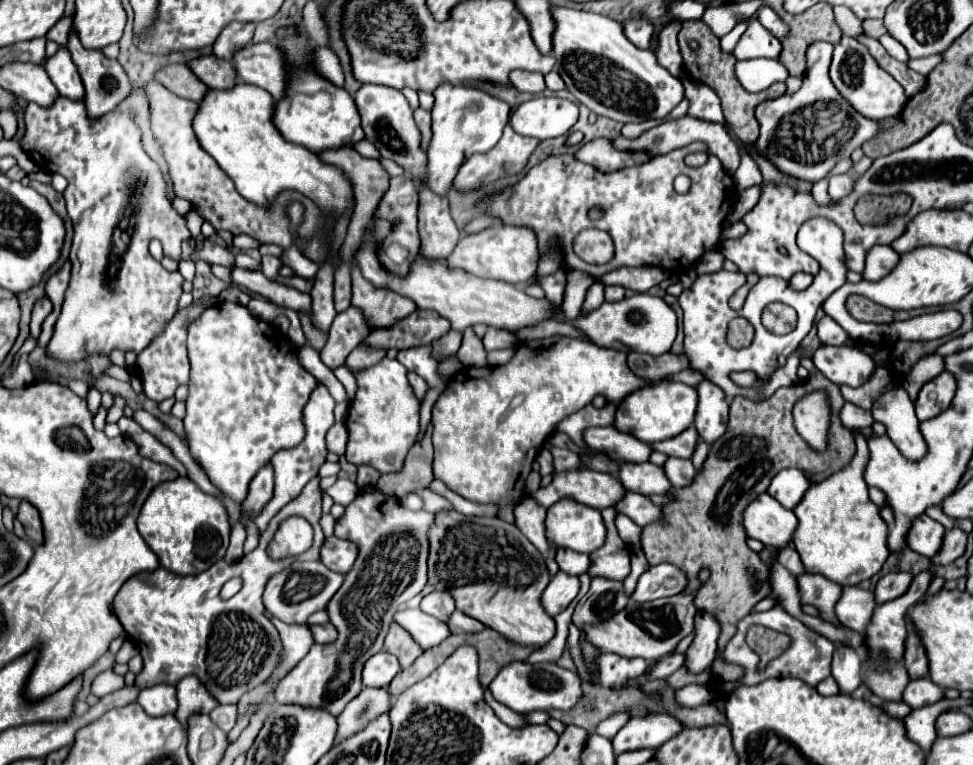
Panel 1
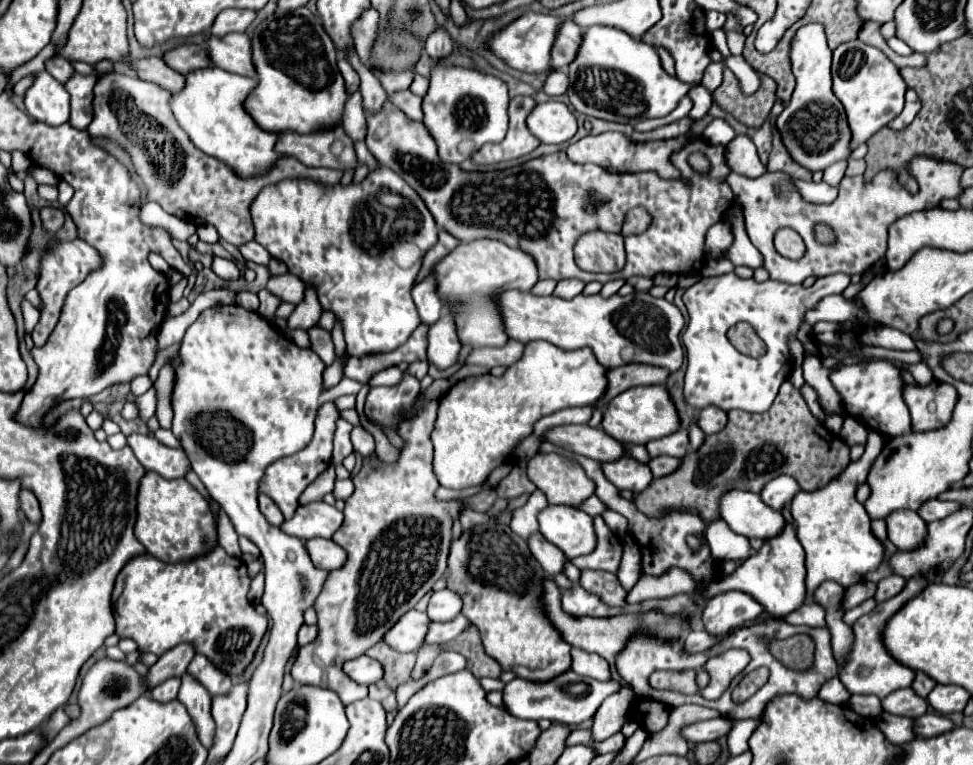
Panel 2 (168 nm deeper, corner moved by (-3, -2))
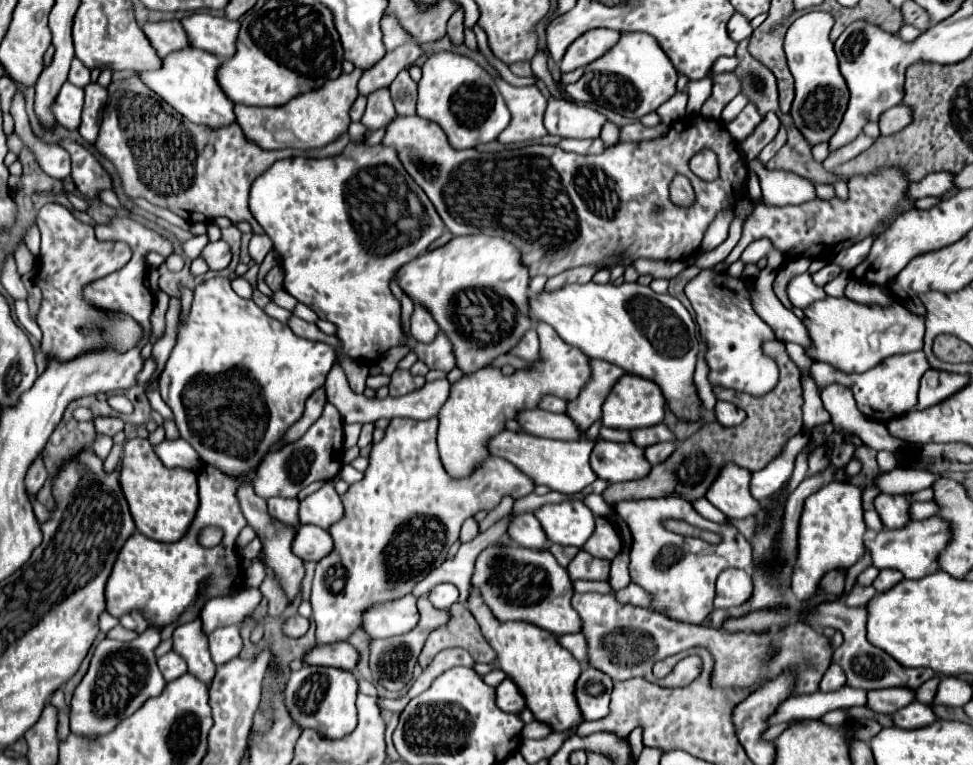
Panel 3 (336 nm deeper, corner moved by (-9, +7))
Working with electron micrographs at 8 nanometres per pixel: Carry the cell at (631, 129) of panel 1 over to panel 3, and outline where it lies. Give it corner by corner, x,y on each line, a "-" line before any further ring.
676,93
672,99
668,99
668,101
656,111
656,113
660,115
662,123
670,125
670,123
682,119
684,113
686,113
686,101
688,101
688,95
686,95
686,93

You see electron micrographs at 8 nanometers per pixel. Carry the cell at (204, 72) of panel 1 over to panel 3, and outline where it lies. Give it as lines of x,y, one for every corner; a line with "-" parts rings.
176,19
158,21
158,23
144,21
142,31
150,39
150,45
154,47
158,57
166,57
170,51
178,51
190,45
186,33
182,31
182,25

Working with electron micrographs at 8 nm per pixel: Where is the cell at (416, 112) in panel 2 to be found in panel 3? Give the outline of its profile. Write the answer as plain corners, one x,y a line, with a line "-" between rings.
402,71
390,85
390,95
400,117
414,115
416,107
416,83
410,79
408,71

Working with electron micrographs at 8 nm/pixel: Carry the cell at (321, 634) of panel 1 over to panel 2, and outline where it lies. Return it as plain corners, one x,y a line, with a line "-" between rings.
304,624
298,632
298,646
306,646
310,642
314,642
318,638
318,628
316,626
308,626

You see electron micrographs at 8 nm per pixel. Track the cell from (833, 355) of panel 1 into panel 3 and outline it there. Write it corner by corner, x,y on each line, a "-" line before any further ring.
914,351
914,353
906,353
906,355
892,355
890,359
884,359
878,367
862,373
862,375
838,375
838,371
834,371
832,367
826,367
826,363
812,363
810,367
810,377
814,379
818,393
832,385
844,385
846,389
852,391
854,401
858,411
878,423
886,423
898,415
908,413
916,399
918,399
918,387
920,387
920,379
922,375
930,369
930,363
924,355
924,351

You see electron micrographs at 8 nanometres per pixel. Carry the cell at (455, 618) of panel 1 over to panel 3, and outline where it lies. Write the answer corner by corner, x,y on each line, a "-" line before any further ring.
418,599
418,613
420,613
420,621
412,631
408,631
404,635
388,637
388,639
370,639
370,643
368,643
370,645
370,671
372,671
372,677
374,677
374,681
378,681
388,691
402,691
410,685
414,665
418,663
418,655
424,647
424,641
426,641
428,633
434,627
442,625
446,619
450,619
448,611
436,609
432,603
428,603
428,599

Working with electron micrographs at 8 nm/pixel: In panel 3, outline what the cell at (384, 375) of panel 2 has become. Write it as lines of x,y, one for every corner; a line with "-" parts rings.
394,371
388,387
390,387
392,397
400,397
400,395
408,395
408,393
424,387
424,383
426,383
424,377
414,377
408,371

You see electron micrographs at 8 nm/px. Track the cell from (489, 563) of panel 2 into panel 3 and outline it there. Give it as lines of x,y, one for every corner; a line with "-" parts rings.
474,589
466,607
476,617
484,639
496,649
498,667
516,683
534,719
548,725
552,733
576,729
584,721
574,695
576,681
582,673
582,667
570,655
570,651
566,651
564,647
558,647
558,641
552,633
532,627
530,623
498,623
498,619
490,615
490,609
482,603
482,597

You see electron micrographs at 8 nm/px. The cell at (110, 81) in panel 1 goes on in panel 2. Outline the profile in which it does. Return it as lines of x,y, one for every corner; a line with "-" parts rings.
118,72
96,74
92,102
94,120
88,126
88,134
92,138
112,138
130,152
136,174
144,182
148,200
158,202
166,212
178,218
188,218
186,222
192,222
196,226
214,224
220,238
234,246
240,246
254,238
250,206
264,186
278,184
280,180
298,178
314,182
318,180
324,186
334,186
342,178
342,172
328,168
308,168
296,158
292,158
284,160
284,164
280,164
280,168
276,168
276,172
270,172
268,176
240,180
226,164
220,164
220,160
200,152
192,144
188,134
178,126
170,108
170,100
170,92
152,82
144,82

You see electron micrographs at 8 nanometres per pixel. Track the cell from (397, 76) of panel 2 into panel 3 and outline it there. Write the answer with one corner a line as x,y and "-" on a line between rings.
388,15
380,21
380,25
382,25
382,33
384,33
384,45
386,45
388,51
392,51
398,45
404,45
404,43
410,41
410,35
400,27
396,17

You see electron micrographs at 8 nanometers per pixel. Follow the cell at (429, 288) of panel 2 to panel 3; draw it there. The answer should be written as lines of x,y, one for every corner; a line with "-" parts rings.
414,307
412,313
412,327
410,327
412,337
418,343
432,343
436,333
438,333
438,325
434,325
434,321
430,319
430,313
424,307

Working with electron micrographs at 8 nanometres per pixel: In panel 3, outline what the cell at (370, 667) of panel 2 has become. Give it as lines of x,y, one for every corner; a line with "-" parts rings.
326,643
314,645
310,651
304,653
304,663
308,665
326,665
326,667
342,667
352,671
358,663
358,653
350,643

